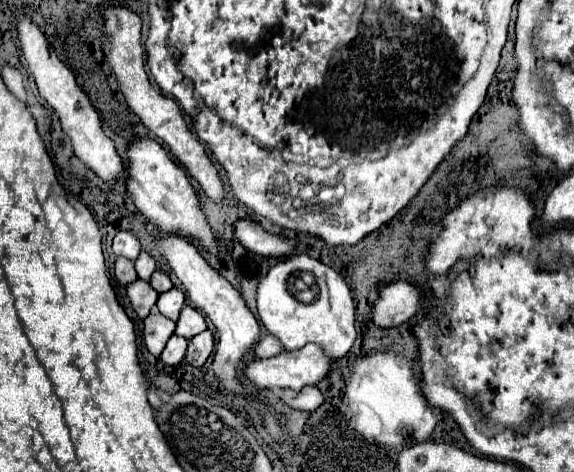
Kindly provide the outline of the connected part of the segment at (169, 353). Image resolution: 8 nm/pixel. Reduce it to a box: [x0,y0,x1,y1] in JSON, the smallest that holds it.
[160,336,188,366]

